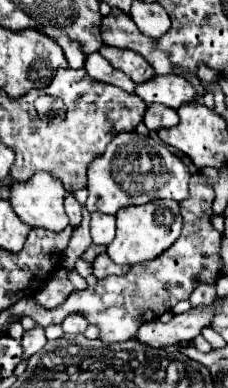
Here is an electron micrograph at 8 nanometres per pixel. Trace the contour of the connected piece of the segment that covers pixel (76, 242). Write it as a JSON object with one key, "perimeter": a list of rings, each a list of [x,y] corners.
{"perimeter":[[[83,205],[82,222],[75,228],[73,238],[71,238],[71,242],[69,242],[69,246],[67,246],[65,254],[63,254],[63,266],[65,266],[65,268],[73,268],[75,260],[77,260],[77,258],[89,248],[89,244],[91,244],[90,216],[91,213],[85,208],[85,205]]]}

